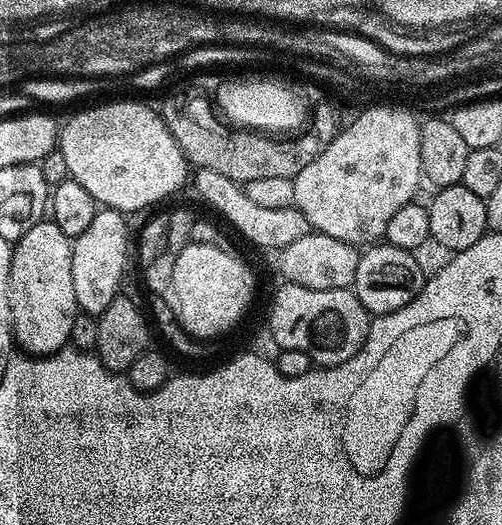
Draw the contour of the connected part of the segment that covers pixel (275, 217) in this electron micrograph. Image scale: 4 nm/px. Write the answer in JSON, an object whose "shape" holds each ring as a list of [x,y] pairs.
{"shape":[[[195,168],[193,172],[193,184],[195,180],[195,192],[215,212],[220,212],[245,239],[259,248],[275,248],[282,250],[293,242],[305,238],[305,234],[313,231],[309,218],[301,214],[301,210],[294,206],[281,210],[268,210],[266,206],[260,206],[257,202],[250,201],[243,193],[242,187],[234,180],[225,178],[225,174],[216,174],[213,170]]]}

